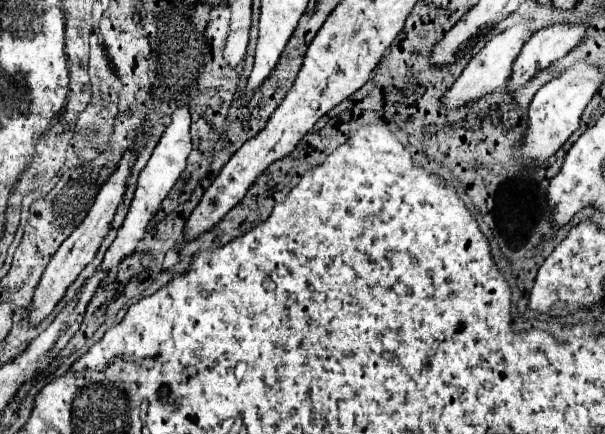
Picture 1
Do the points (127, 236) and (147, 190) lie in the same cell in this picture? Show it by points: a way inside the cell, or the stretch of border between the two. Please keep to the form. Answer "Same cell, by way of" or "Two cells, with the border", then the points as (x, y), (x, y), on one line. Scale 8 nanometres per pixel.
Same cell, by way of (140, 210)

